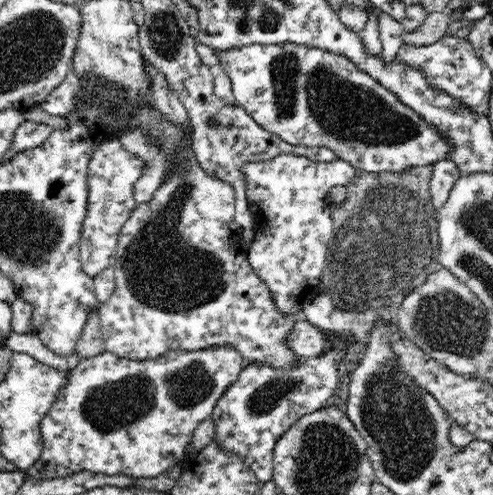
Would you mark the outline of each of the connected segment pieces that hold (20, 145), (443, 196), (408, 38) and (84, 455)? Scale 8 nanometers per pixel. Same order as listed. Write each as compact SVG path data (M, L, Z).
M26 120L16 128L12 144L4 153L1 162L12 160L18 152L24 152L24 150L42 146L42 144L48 140L52 131L53 128L46 124L39 124Z
M444 159L433 164L432 178L430 178L430 198L437 211L448 200L448 194L454 182L463 175L458 165L452 159Z
M457 9L448 10L447 12L432 12L427 14L424 22L412 32L404 30L401 34L403 44L414 44L416 46L428 46L438 42L448 27L448 20L463 20L462 12Z
M213 347L206 351L169 351L162 356L153 360L129 360L126 358L119 358L113 353L104 352L103 354L82 359L81 362L67 374L66 388L62 388L56 396L56 402L52 404L50 410L43 416L40 421L40 432L43 438L43 449L40 458L36 463L27 469L26 479L53 479L89 471L92 473L100 473L108 476L112 475L128 475L136 478L154 478L155 476L166 473L170 468L177 467L186 459L184 452L186 446L191 443L194 430L198 428L199 424L211 416L214 406L218 400L228 391L230 386L233 386L238 380L240 372L243 370L243 359L240 353L228 347Z

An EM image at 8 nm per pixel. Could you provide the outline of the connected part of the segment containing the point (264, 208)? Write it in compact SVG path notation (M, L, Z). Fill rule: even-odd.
M278 155L258 163L244 163L241 171L253 215L254 239L248 245L248 261L268 285L278 311L296 315L318 296L328 244L333 240L327 194L334 186L346 186L354 178L355 168L340 158L318 163L300 155Z

